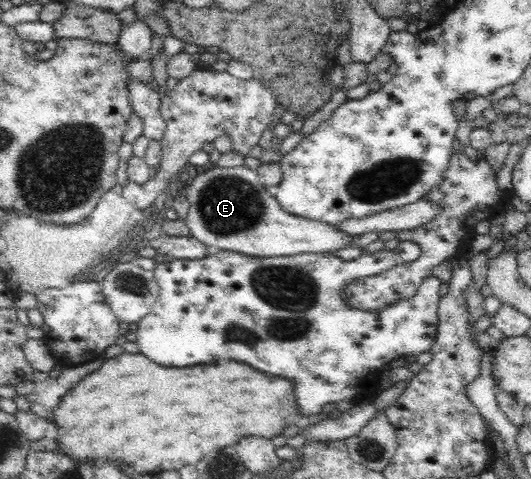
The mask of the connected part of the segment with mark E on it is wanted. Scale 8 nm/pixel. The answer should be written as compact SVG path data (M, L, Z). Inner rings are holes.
M234 166L234 168L214 167L203 173L196 172L188 182L188 188L184 188L190 208L185 219L185 224L190 230L191 236L200 240L206 247L212 250L228 250L247 255L248 257L292 257L298 254L335 254L337 251L354 247L355 238L344 233L339 226L328 225L321 221L301 218L288 213L271 196L266 187L259 182L257 172L246 167Z

